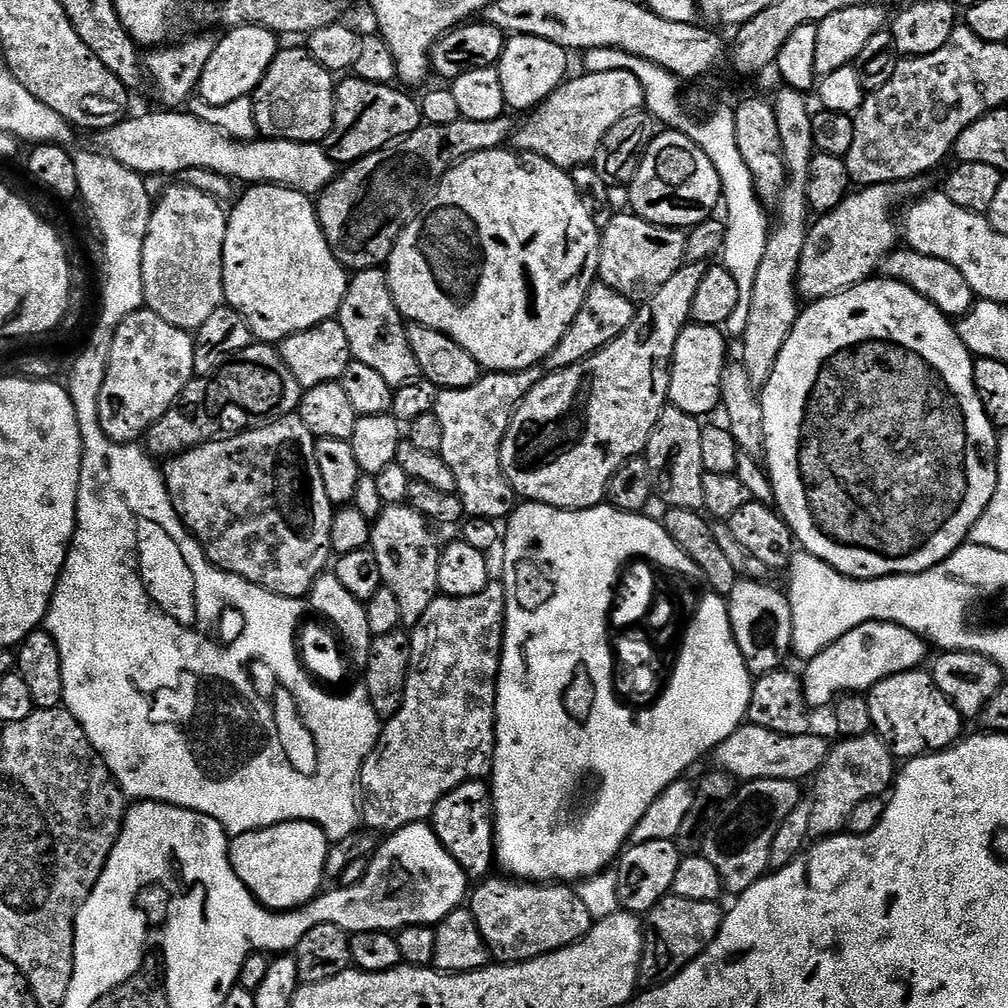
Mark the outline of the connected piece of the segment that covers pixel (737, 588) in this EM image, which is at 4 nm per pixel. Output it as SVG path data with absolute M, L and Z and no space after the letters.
M737 579L732 593L726 598L728 601L728 613L732 623L732 633L738 642L738 650L746 662L748 671L753 677L765 676L767 672L775 672L781 667L780 664L792 652L792 611L787 595L776 588L771 588L768 582L759 580Z

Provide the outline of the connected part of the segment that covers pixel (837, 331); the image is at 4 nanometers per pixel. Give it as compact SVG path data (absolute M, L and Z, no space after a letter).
M873 278L855 284L833 296L813 300L801 311L792 327L778 362L774 362L774 374L759 393L764 419L764 450L767 476L772 481L773 498L788 529L803 551L814 554L834 570L855 580L877 580L883 576L909 576L928 572L938 566L954 550L969 539L972 527L990 506L998 482L996 446L998 429L986 414L974 386L974 357L956 333L956 324L934 302L922 298L918 290L897 280Z

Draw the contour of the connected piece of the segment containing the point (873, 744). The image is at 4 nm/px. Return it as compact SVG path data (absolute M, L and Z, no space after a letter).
M875 734L859 736L858 738L844 738L839 741L841 744L831 745L828 757L824 765L814 777L816 789L812 792L810 803L810 830L809 837L827 838L830 836L841 835L847 829L850 822L850 814L854 814L862 802L866 802L875 796L883 797L885 793L893 787L898 775L898 760L892 755L892 751L886 746L886 742Z

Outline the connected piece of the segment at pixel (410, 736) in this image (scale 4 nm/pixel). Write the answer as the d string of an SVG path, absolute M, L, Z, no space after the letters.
M490 582L482 594L470 594L470 598L454 598L453 596L437 595L434 602L430 602L430 610L422 614L420 623L411 629L412 649L410 650L410 670L406 678L404 691L404 705L394 714L391 720L383 725L380 738L372 747L372 752L360 767L359 791L362 793L362 820L371 831L377 834L391 834L399 828L411 824L425 823L432 812L458 786L468 780L484 780L492 775L492 755L496 749L496 680L500 676L500 653L504 650L504 585L500 582Z

